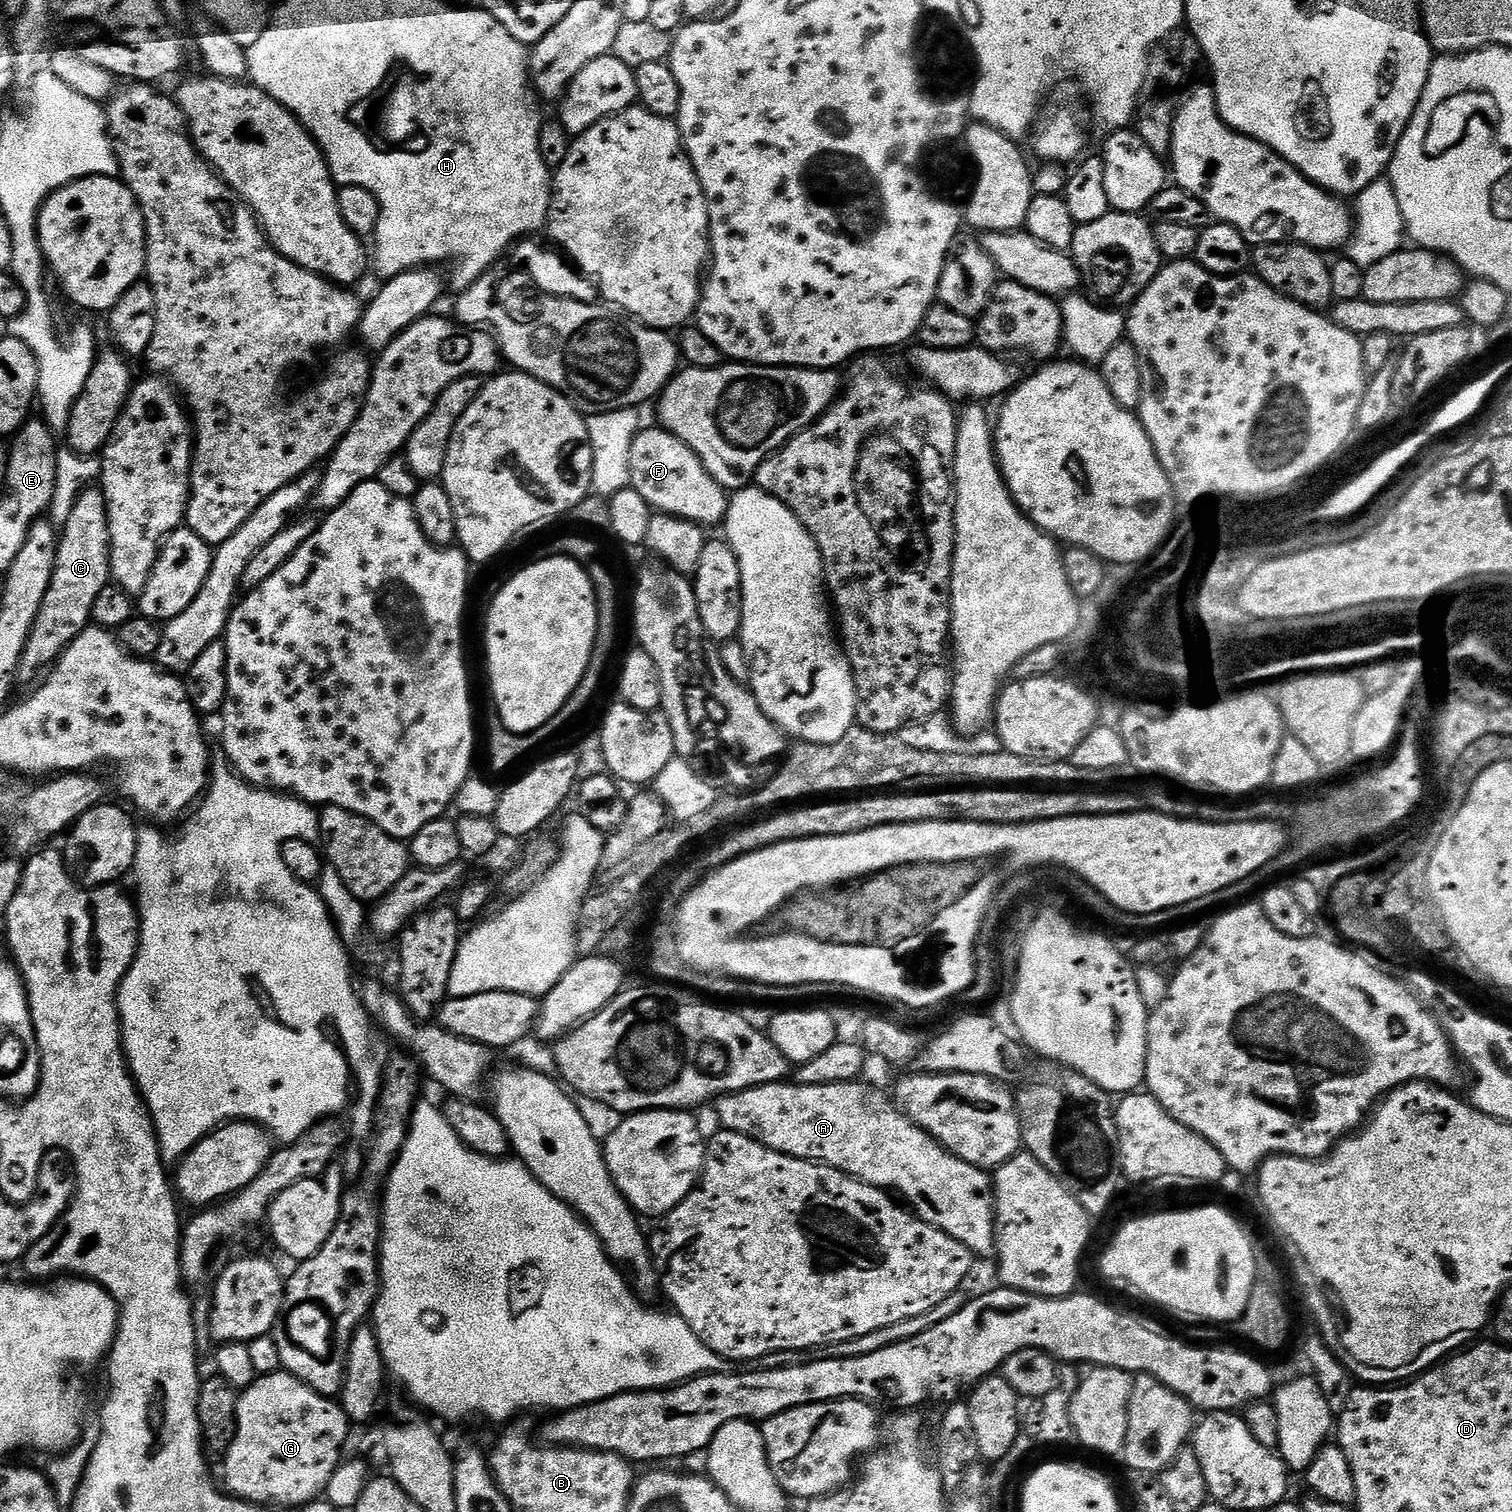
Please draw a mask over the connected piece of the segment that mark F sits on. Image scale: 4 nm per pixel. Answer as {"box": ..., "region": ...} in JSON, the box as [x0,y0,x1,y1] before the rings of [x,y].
{"box":[629,427,729,526],"region":[[[641,427],[630,449],[629,485],[646,498],[648,507],[666,516],[677,516],[701,526],[719,525],[728,513],[729,493],[702,466],[698,454],[664,428]]]}

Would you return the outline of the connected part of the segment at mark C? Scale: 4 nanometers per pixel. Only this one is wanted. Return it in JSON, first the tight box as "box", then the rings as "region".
{"box":[20,486,110,681],"region":[[[89,486],[77,498],[70,511],[70,518],[59,529],[54,574],[46,590],[46,598],[42,598],[38,618],[34,618],[34,626],[30,626],[30,638],[26,638],[26,650],[20,663],[21,681],[35,681],[41,673],[51,669],[56,659],[70,646],[70,642],[74,642],[74,638],[78,638],[89,627],[94,602],[110,583],[109,550],[106,498],[100,487]]]}

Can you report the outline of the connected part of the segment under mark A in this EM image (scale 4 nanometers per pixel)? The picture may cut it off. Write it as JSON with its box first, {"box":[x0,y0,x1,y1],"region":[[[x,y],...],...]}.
{"box":[714,1082,996,1257],"region":[[[795,1082],[763,1084],[757,1088],[730,1092],[727,1096],[719,1097],[714,1107],[724,1123],[721,1125],[727,1131],[740,1132],[752,1140],[759,1140],[767,1148],[799,1160],[829,1164],[831,1168],[837,1168],[864,1184],[872,1184],[893,1193],[901,1192],[921,1220],[950,1234],[950,1238],[962,1242],[962,1246],[970,1249],[973,1257],[991,1257],[996,1251],[996,1198],[993,1177],[985,1169],[970,1166],[970,1162],[962,1162],[962,1158],[950,1154],[933,1136],[926,1134],[926,1130],[919,1128],[889,1093],[887,1096],[864,1083],[822,1086]]]}

